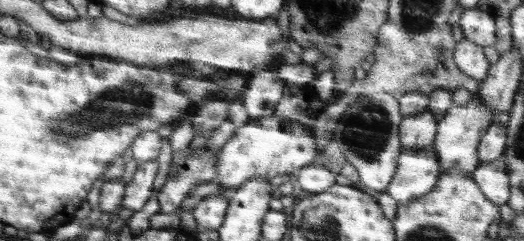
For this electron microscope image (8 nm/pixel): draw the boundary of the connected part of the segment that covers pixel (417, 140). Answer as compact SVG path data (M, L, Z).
M425 110L419 115L407 117L399 127L399 142L402 150L406 148L431 145L438 134L438 122L431 111Z

